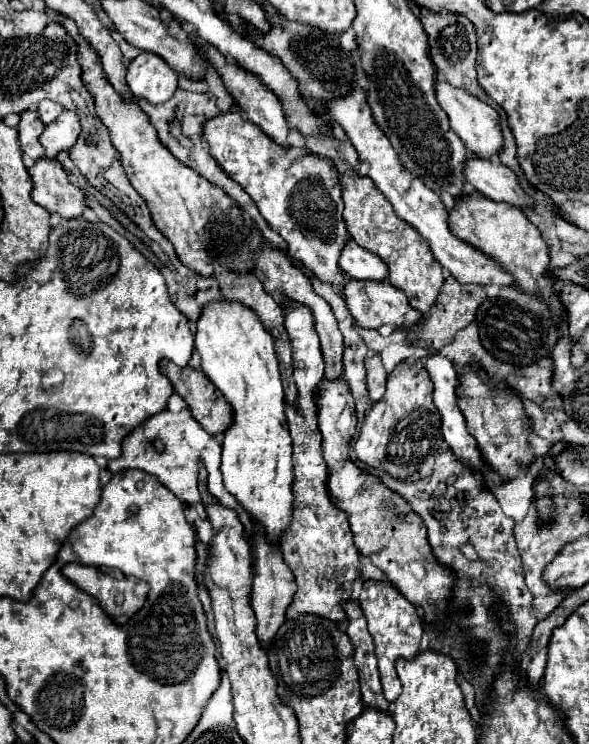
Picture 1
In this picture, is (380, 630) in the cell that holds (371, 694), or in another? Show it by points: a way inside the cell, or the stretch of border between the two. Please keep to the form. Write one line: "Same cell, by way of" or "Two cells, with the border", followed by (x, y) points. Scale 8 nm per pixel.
Two cells, with the border (359, 603), (367, 621), (368, 631), (375, 645), (383, 694), (391, 702)

